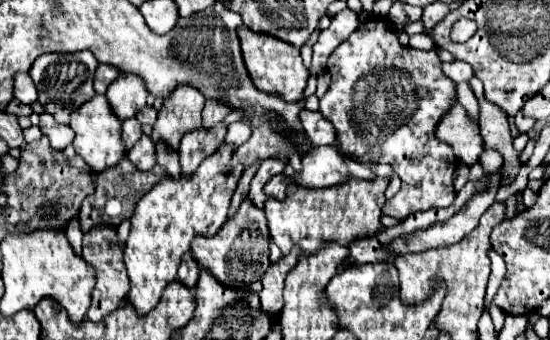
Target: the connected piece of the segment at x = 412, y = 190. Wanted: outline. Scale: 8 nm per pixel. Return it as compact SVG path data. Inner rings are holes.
M370 17L362 23L358 33L350 35L332 51L326 69L332 75L332 83L328 93L320 99L320 113L336 127L342 151L360 163L390 163L402 179L400 191L384 203L382 213L394 219L404 219L410 211L450 207L456 195L454 171L458 167L458 159L448 143L436 137L436 125L456 101L456 81L448 79L442 71L442 59L436 49L420 51L410 45L404 47L388 19Z

